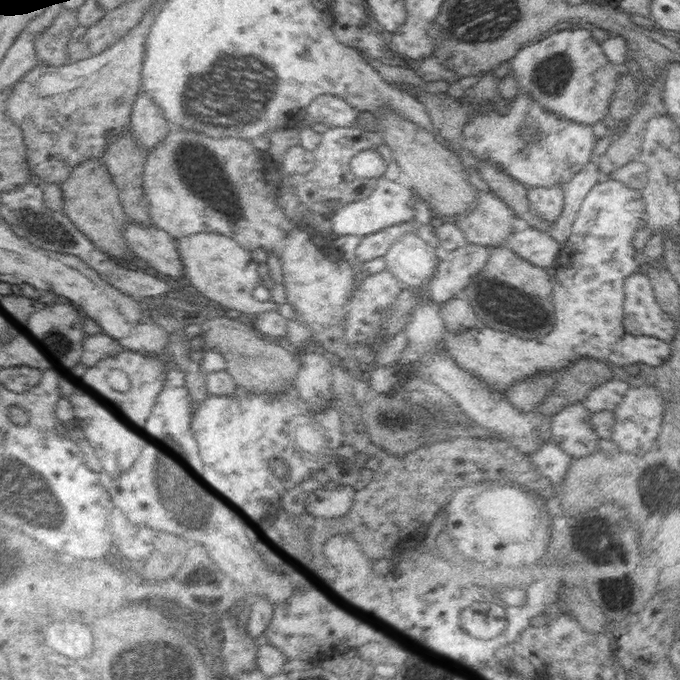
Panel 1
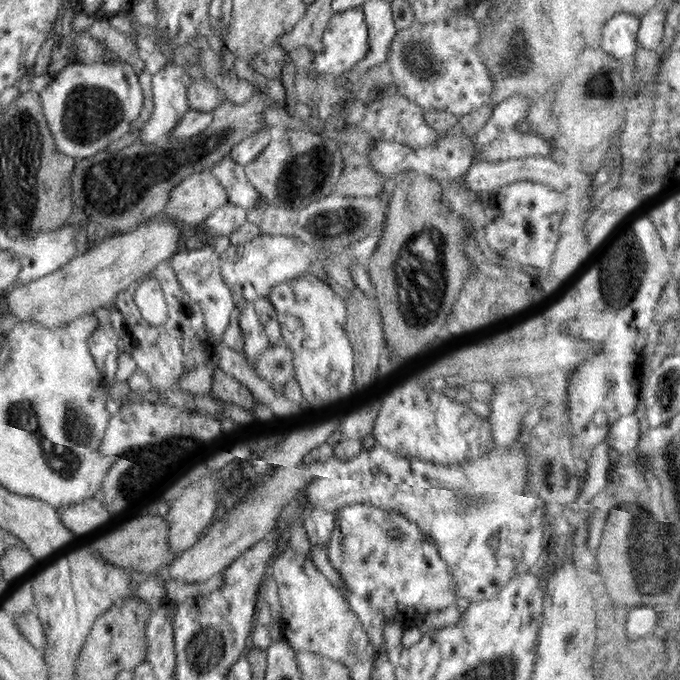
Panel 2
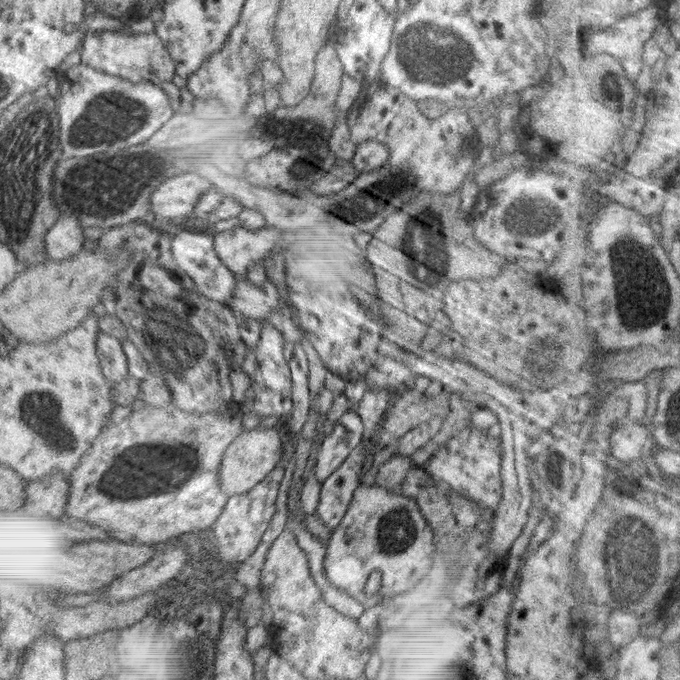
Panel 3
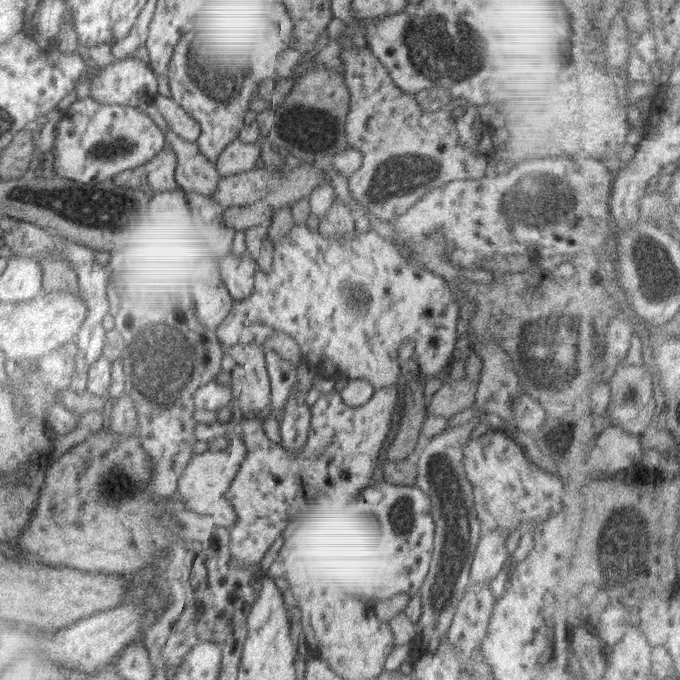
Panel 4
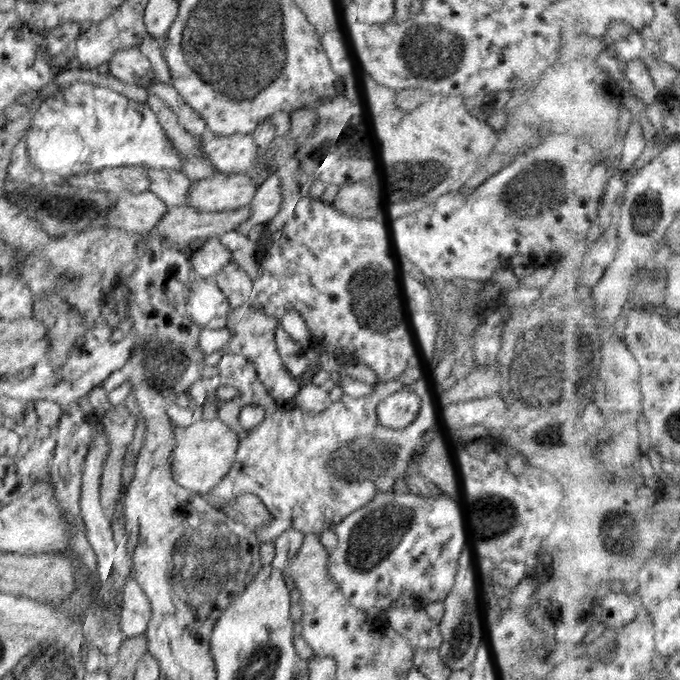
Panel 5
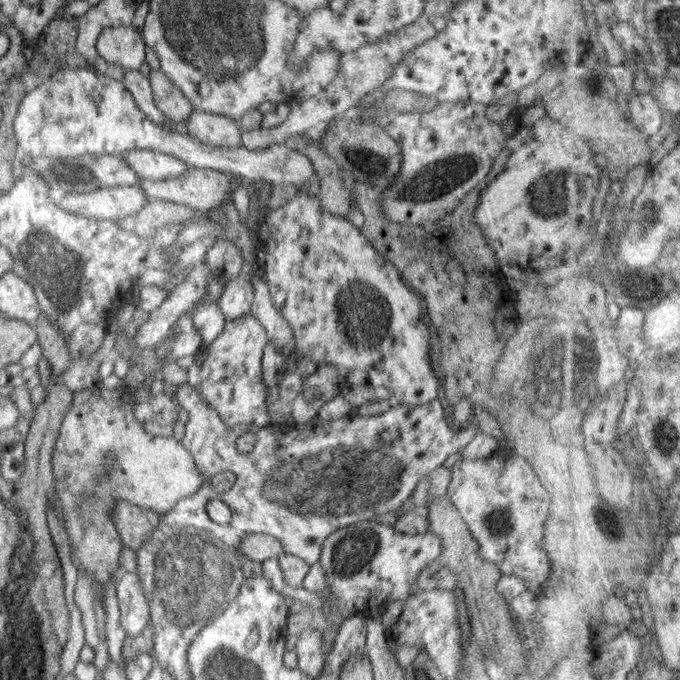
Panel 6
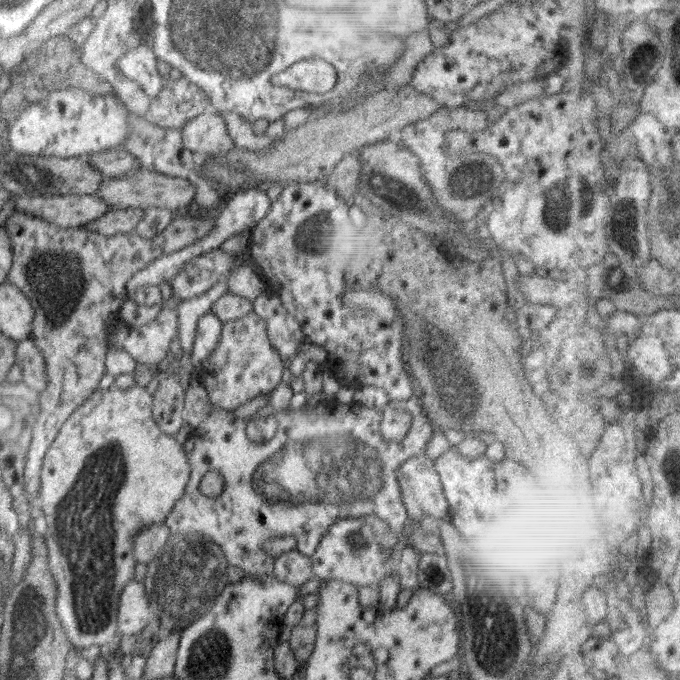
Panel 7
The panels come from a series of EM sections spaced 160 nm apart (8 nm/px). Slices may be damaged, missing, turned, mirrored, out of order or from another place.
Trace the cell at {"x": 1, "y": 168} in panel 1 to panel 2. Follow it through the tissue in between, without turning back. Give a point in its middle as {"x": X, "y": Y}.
{"x": 118, "y": 640}

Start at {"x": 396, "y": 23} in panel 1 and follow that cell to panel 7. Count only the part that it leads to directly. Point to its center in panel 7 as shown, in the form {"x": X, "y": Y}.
{"x": 6, "y": 306}

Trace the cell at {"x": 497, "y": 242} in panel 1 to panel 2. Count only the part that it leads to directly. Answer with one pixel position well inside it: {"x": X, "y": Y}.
{"x": 200, "y": 195}

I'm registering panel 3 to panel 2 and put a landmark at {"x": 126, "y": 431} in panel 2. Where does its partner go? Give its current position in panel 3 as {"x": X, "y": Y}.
{"x": 154, "y": 420}

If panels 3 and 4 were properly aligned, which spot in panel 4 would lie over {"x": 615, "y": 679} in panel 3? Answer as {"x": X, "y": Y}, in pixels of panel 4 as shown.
{"x": 611, "y": 674}

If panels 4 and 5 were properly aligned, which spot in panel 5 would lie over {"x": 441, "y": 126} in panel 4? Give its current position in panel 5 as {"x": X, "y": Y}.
{"x": 428, "y": 129}

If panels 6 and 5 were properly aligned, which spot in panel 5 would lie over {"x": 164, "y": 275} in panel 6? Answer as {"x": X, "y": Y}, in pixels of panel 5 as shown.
{"x": 157, "y": 283}

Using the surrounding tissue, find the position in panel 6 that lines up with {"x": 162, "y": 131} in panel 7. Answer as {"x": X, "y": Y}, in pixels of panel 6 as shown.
{"x": 159, "y": 125}

